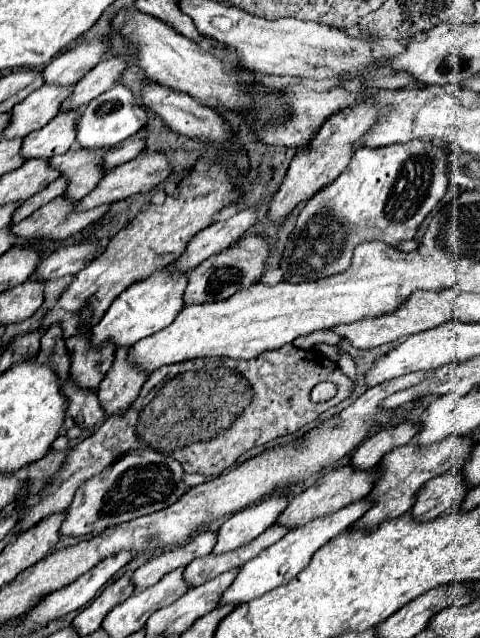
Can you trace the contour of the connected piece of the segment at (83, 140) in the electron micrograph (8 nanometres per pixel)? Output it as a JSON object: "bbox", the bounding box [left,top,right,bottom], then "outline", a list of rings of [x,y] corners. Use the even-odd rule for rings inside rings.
{"bbox":[76,84,146,150],"outline":[[[114,84],[110,90],[106,90],[90,104],[86,104],[86,108],[80,112],[80,118],[76,122],[76,146],[82,150],[112,148],[122,140],[130,138],[132,134],[136,134],[144,126],[144,122],[146,122],[146,112],[144,106],[138,102],[138,98],[128,88]]]}

